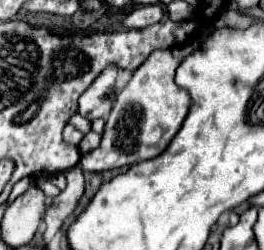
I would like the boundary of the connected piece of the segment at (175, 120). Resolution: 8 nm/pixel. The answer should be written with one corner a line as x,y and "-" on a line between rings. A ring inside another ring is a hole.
194,39
182,47
158,49
134,71
128,85
114,99
100,147
82,155
82,171
106,171
124,165
136,165
160,155
170,145
192,103
190,95
174,83
174,71
186,55
198,49
198,45
200,43

